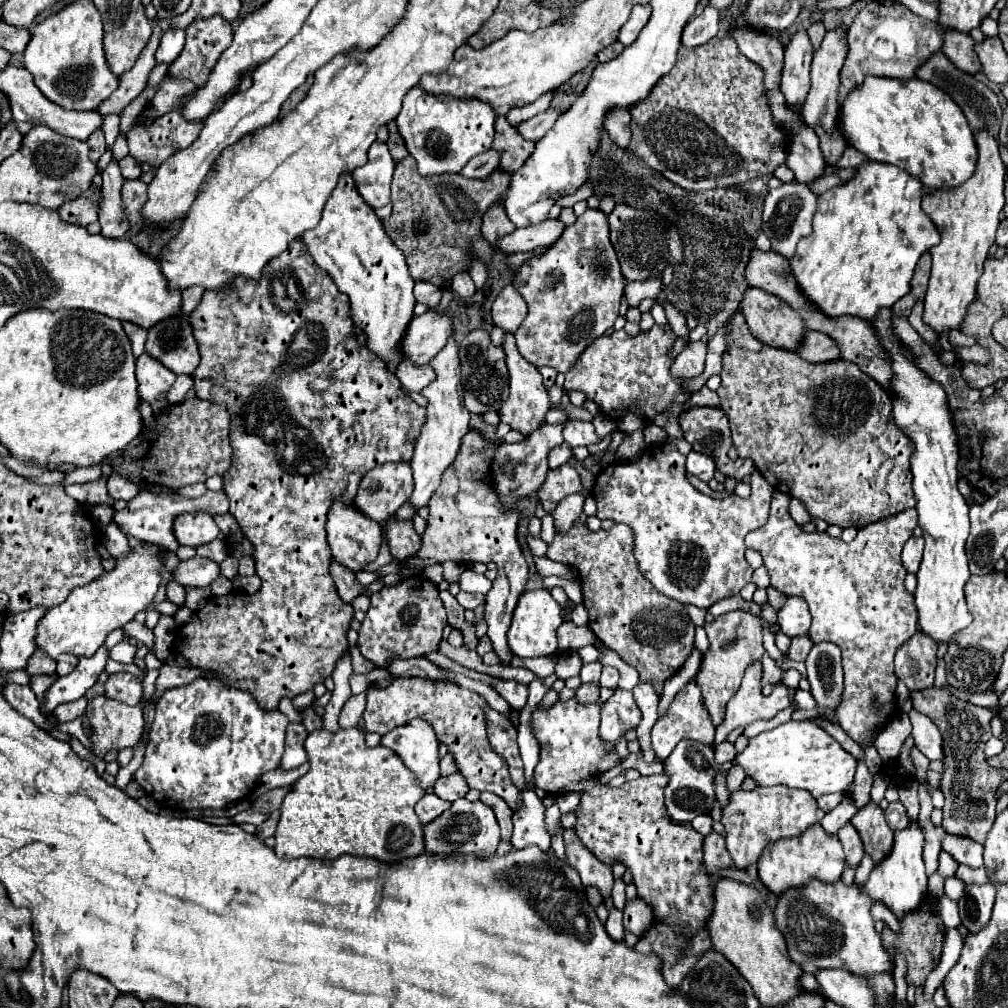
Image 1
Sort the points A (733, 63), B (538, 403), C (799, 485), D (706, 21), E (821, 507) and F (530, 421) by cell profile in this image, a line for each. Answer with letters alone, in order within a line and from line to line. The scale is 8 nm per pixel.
A
B F
C E
D

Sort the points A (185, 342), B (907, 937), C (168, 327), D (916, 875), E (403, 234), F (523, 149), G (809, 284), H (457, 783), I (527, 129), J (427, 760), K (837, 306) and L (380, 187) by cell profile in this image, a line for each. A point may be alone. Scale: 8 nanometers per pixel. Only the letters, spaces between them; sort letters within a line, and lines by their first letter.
A C
B
D
E
F
G K
H
I
J
L

